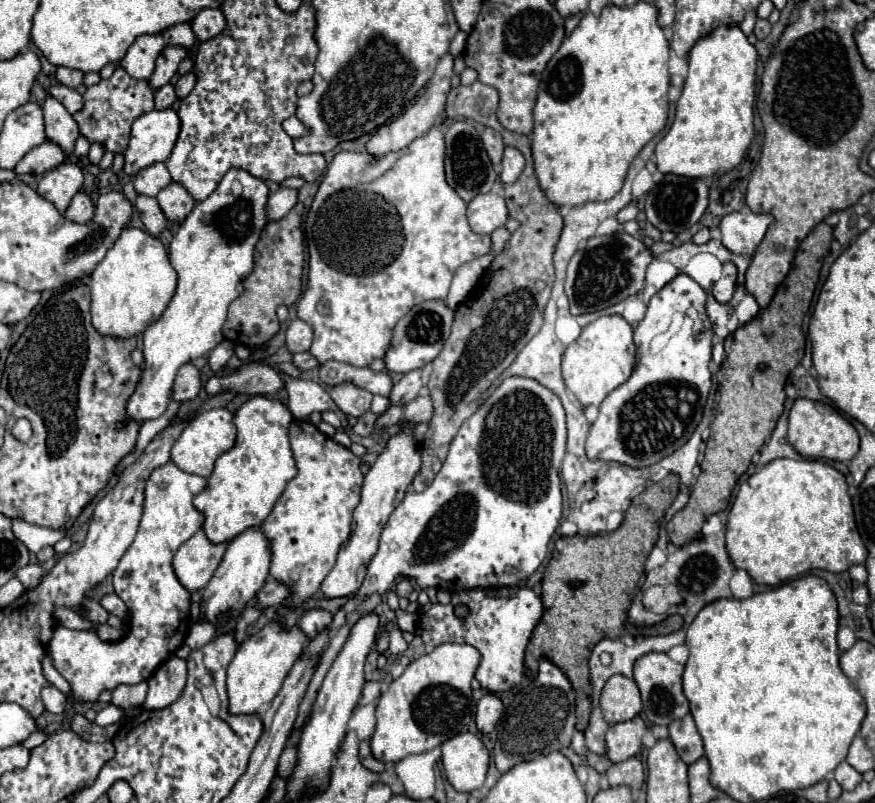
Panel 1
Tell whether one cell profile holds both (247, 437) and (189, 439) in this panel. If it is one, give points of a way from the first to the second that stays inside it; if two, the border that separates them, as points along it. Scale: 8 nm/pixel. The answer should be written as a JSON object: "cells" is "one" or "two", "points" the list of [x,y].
{"cells":"two","points":[[207,479],[212,475],[216,460],[224,452],[231,450],[236,443],[235,413]]}

